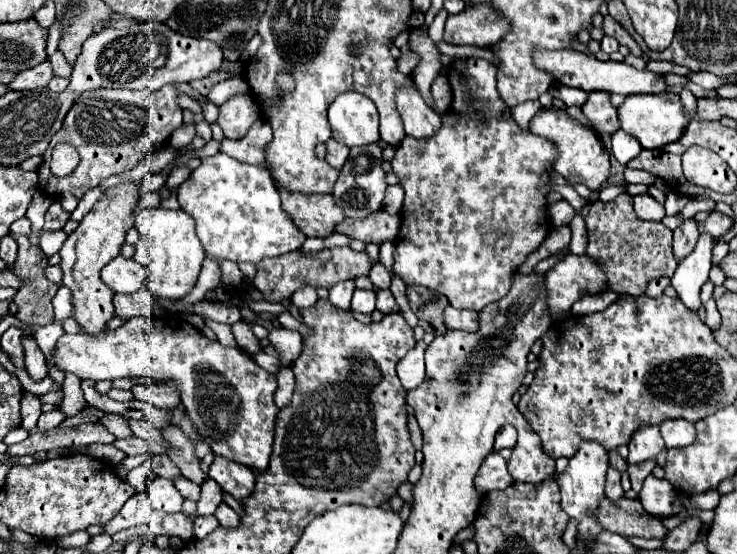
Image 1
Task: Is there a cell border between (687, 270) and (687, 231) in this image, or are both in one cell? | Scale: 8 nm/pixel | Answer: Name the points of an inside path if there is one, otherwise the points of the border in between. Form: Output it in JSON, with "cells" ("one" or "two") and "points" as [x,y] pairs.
{"cells":"two","points":[[679,261],[682,261],[686,256],[688,256],[688,254],[690,254],[690,252],[694,251],[697,239],[701,234],[701,230]]}

